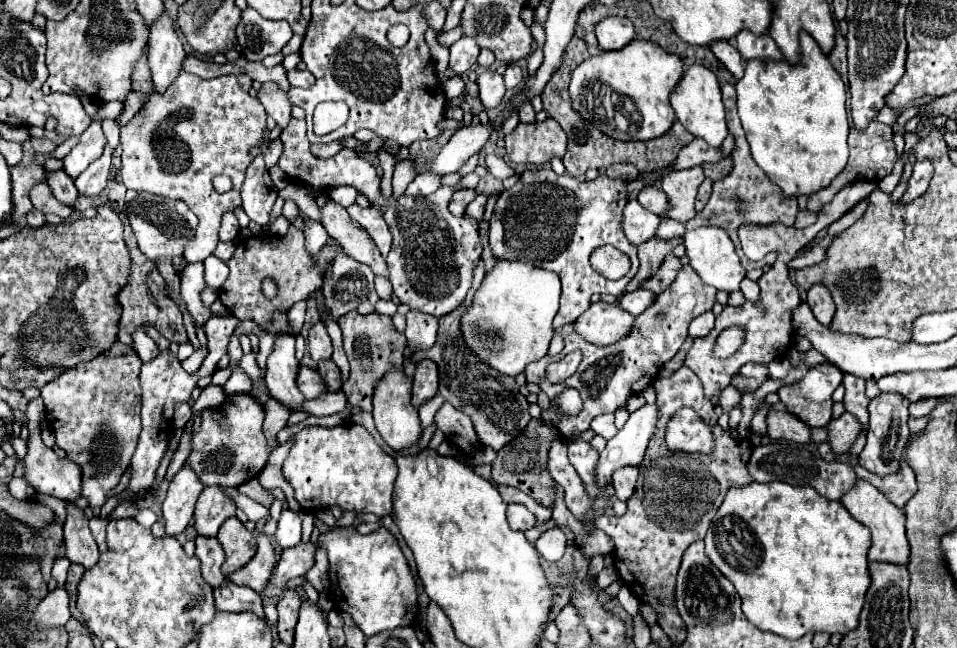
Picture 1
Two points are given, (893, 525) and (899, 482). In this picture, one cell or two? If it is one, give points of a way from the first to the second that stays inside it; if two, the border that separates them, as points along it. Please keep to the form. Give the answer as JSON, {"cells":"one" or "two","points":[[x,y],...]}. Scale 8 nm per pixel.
{"cells":"two","points":[[858,479],[868,481],[868,483],[871,483],[876,489],[884,493],[896,507],[903,509]]}

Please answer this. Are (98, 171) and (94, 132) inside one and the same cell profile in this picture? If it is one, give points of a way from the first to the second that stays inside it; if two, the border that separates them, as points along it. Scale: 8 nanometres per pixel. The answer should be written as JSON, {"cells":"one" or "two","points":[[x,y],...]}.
{"cells":"two","points":[[74,180],[80,176],[82,171],[85,171],[94,161],[101,157],[107,144]]}

